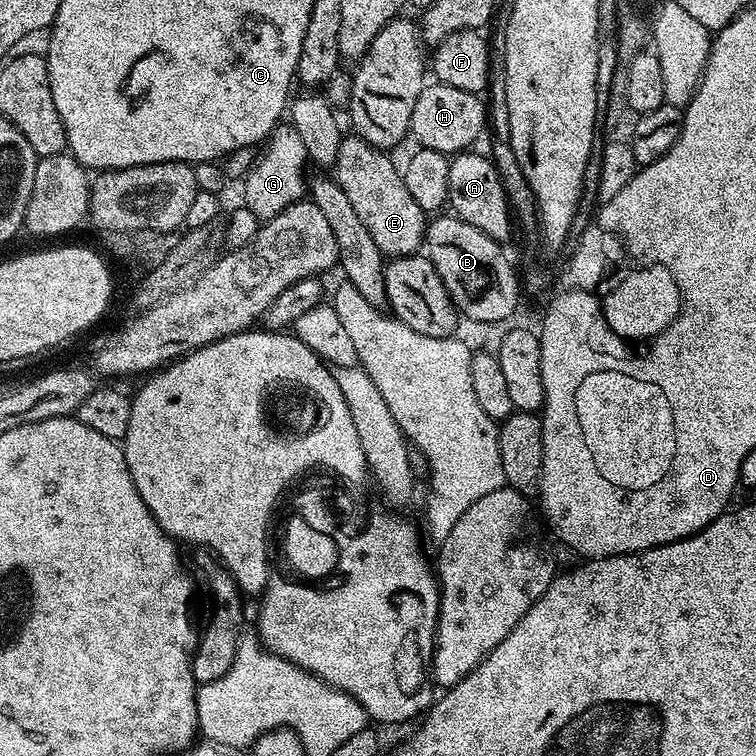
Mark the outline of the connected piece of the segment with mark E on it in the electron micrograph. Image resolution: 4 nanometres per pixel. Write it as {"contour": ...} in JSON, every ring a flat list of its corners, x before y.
{"contour":[[351,135,341,139,334,161,334,178,342,186,342,194,346,194,350,206,354,206,366,230,370,230,370,238,378,242,385,257,413,255,419,249,416,247,426,240,426,213,410,198,401,169,388,157,391,155,368,144,360,135]]}

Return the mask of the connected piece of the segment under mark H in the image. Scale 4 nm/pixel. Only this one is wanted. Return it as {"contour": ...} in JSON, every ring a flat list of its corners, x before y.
{"contour":[[439,82,425,83,418,102,414,102,411,135,422,148,438,150,445,154,459,154,471,149,472,144,486,132,486,104,477,93,458,90,458,86,446,86]]}

